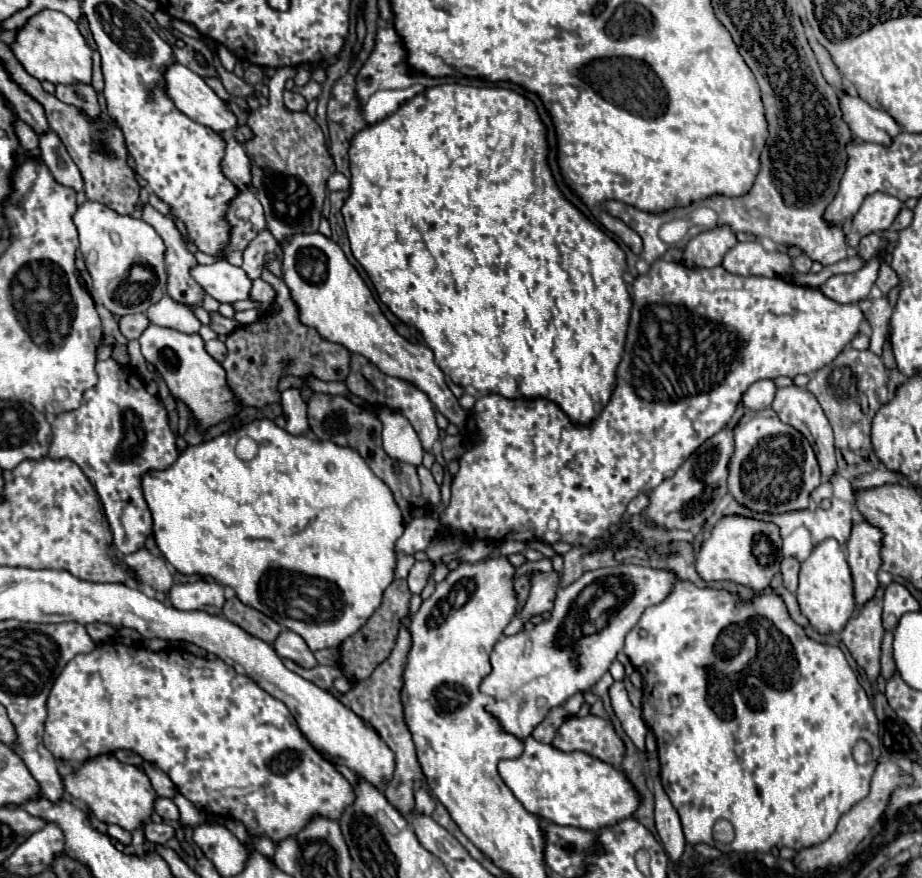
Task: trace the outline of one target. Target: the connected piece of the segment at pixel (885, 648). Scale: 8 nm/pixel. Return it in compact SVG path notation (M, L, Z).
M886 632L884 642L882 642L882 676L884 676L884 680L888 680L894 672L896 672L896 664L892 658L892 632Z

